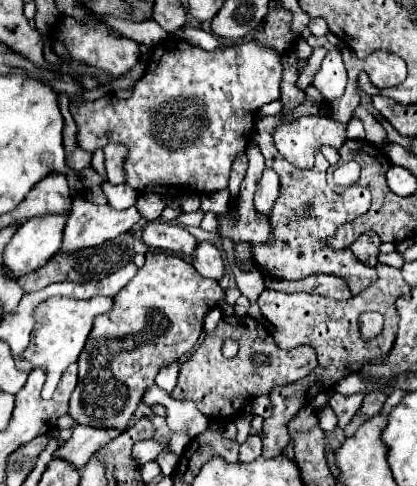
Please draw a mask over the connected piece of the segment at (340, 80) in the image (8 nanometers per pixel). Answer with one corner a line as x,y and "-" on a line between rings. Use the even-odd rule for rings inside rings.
333,49
327,53
321,69
313,79
313,85
325,95
327,101
333,101
335,97
343,95
343,89
347,85
347,73
345,73
345,65
339,49

